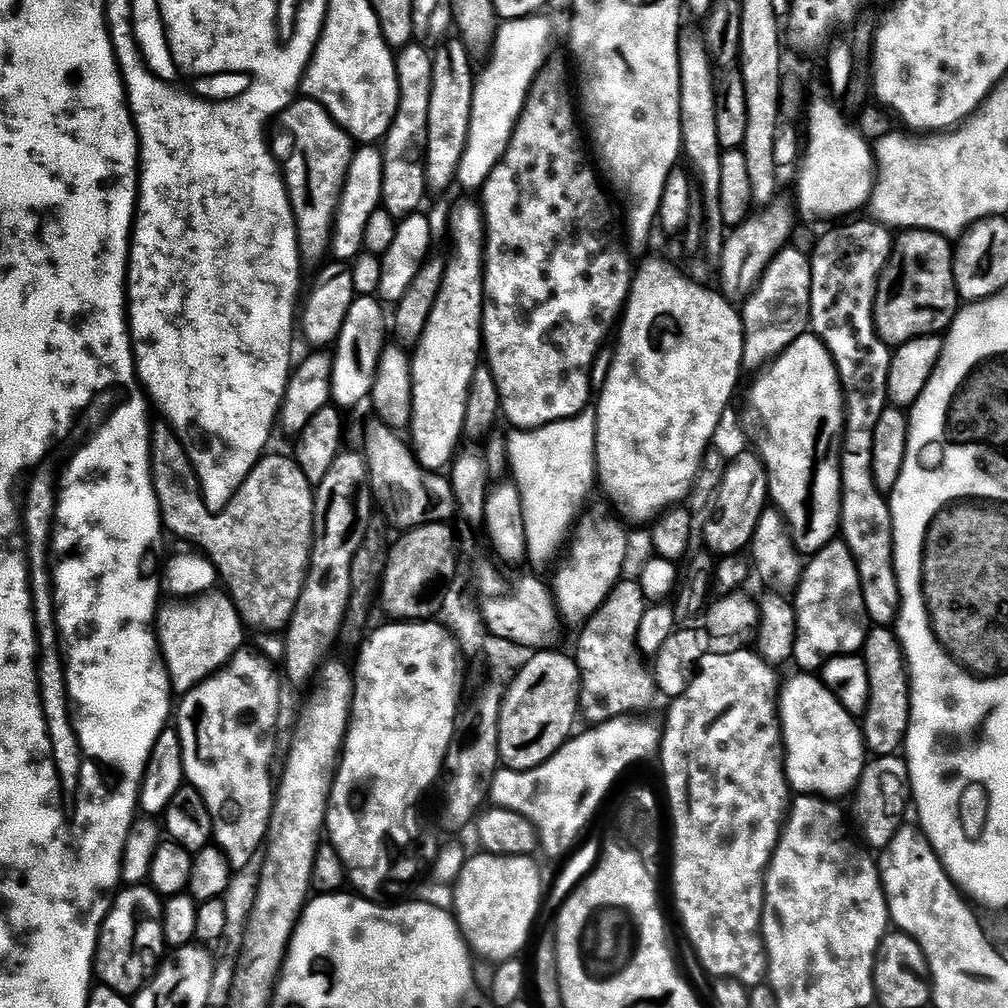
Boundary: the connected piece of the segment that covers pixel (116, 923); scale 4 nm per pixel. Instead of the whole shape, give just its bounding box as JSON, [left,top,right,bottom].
[96,886,158,998]

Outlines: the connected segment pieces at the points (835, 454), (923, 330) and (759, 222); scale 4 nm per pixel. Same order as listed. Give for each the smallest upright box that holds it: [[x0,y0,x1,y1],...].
[[752,334,845,554],[873,231,962,346],[718,198,794,302]]

